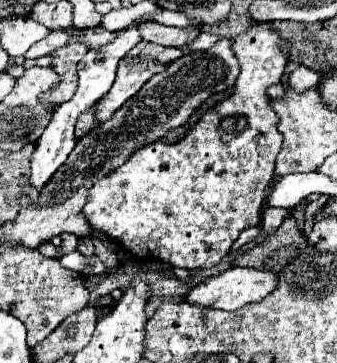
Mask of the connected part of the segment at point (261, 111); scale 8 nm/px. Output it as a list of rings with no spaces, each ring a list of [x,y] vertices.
[[[257,23],[253,27],[249,27],[245,33],[237,35],[233,39],[233,53],[239,55],[239,65],[241,65],[241,71],[235,79],[235,85],[231,89],[231,93],[221,99],[219,103],[215,103],[193,127],[191,131],[177,143],[163,143],[163,141],[155,141],[151,145],[145,145],[141,149],[137,149],[131,159],[127,159],[121,167],[117,167],[115,171],[111,171],[109,175],[105,175],[103,179],[99,179],[91,189],[89,189],[89,199],[83,207],[83,215],[87,219],[87,223],[97,229],[97,231],[103,231],[105,235],[113,237],[115,241],[119,241],[131,255],[139,257],[139,259],[151,259],[151,261],[163,261],[163,263],[169,263],[173,267],[183,267],[183,269],[203,269],[203,267],[215,267],[231,249],[233,241],[239,237],[239,233],[243,229],[249,229],[249,227],[257,227],[259,221],[261,221],[261,213],[263,213],[263,203],[265,203],[265,195],[269,193],[269,187],[273,187],[273,181],[275,181],[275,159],[277,159],[277,153],[281,149],[281,143],[283,143],[283,135],[279,133],[277,129],[277,113],[273,111],[271,107],[271,99],[267,95],[267,89],[281,83],[281,75],[285,71],[285,65],[287,65],[287,51],[281,47],[281,39],[275,31],[271,31],[269,25],[265,23]]]

